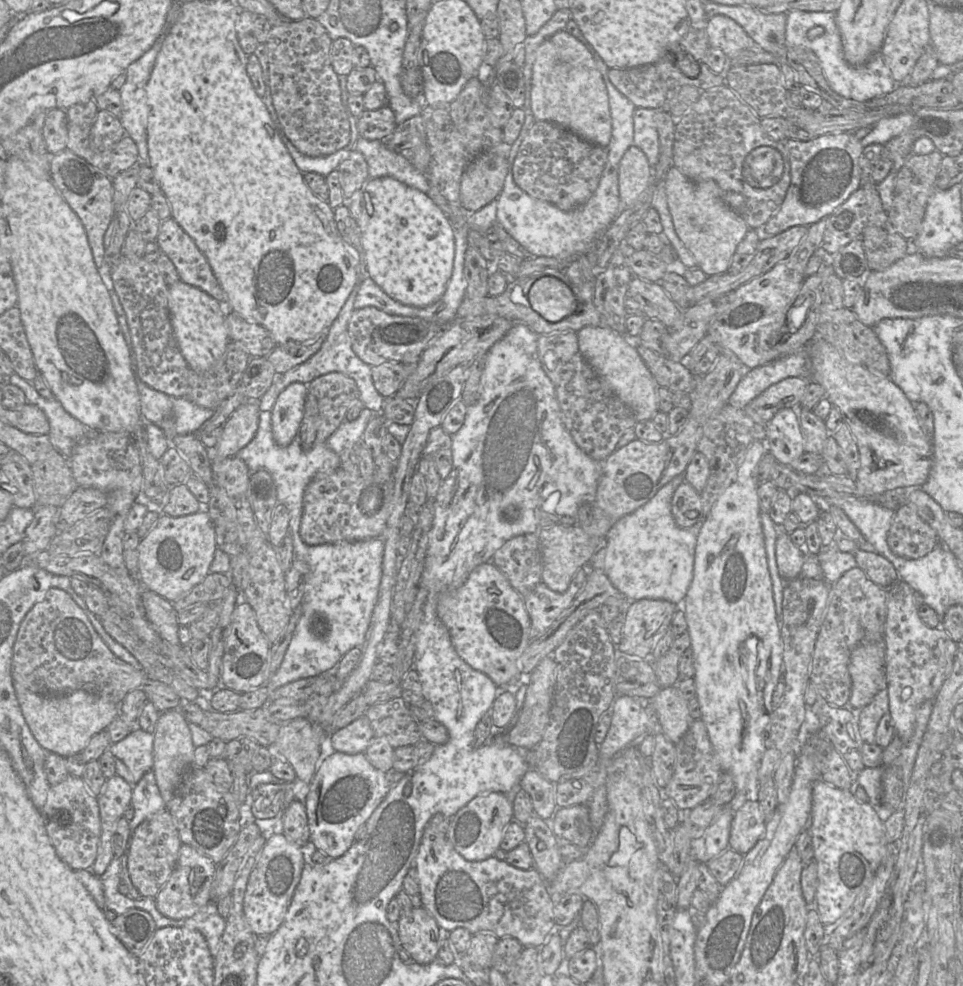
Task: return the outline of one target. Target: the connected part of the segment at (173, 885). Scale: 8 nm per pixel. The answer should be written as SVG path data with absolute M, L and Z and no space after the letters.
M181 844L178 859L167 882L156 895L157 909L166 917L180 920L195 915L211 901L211 887L216 871L216 864L195 848Z

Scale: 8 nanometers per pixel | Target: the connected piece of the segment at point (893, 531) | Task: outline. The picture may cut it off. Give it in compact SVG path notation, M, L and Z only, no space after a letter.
M901 503L894 512L887 535L887 544L897 556L906 559L924 557L939 545L935 530L926 523L908 503Z

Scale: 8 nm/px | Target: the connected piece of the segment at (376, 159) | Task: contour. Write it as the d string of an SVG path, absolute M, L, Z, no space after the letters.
M358 138L355 149L363 154L370 178L393 177L407 186L428 194L430 181L406 156L390 150L385 141Z

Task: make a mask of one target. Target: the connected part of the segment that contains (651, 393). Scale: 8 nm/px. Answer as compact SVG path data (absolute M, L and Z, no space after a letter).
M585 326L577 332L579 350L597 373L604 387L615 394L633 411L637 421L652 420L659 410L659 387L647 366L623 335L607 326Z

